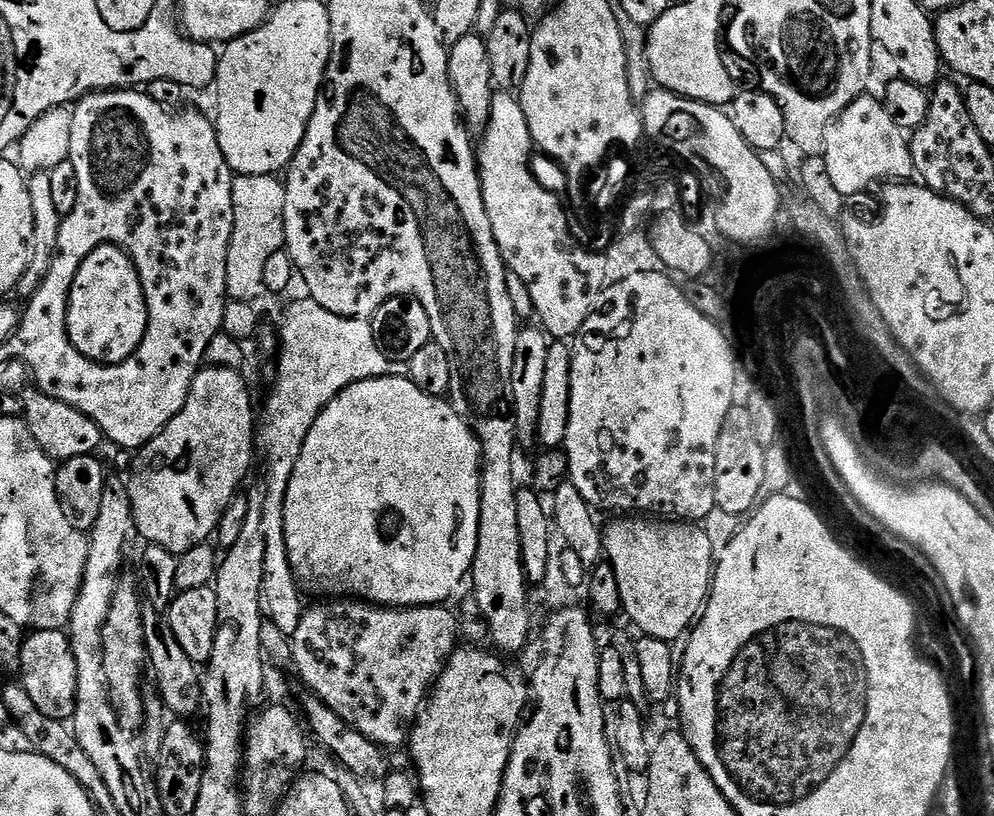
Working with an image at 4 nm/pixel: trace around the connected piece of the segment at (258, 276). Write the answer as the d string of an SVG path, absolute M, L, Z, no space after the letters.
M275 175L236 176L232 181L232 237L226 258L228 296L233 300L255 301L255 296L264 288L263 270L266 261L283 248L283 183Z

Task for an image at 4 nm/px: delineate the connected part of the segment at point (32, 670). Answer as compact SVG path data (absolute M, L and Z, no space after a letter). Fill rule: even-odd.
M63 629L29 633L21 648L20 664L24 666L26 674L25 678L22 678L23 685L34 700L34 704L38 706L38 710L48 718L65 722L73 719L79 676L69 635Z

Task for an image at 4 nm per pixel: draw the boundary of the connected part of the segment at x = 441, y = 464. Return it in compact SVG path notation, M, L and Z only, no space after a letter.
M378 376L375 380L359 380L357 384L351 384L349 388L334 397L320 412L320 416L314 422L310 434L306 434L306 442L302 446L302 454L298 454L298 462L294 466L294 474L290 478L290 486L286 490L286 548L290 558L290 566L294 570L297 581L301 585L313 584L316 588L328 588L328 596L332 598L355 598L370 604L379 604L390 608L417 608L420 604L438 604L443 605L460 588L460 583L465 583L466 577L471 573L472 563L475 560L475 550L478 546L479 530L479 500L477 481L481 479L482 456L478 451L477 441L474 439L474 432L467 424L465 417L460 416L452 408L447 399L439 396L431 396L429 392L423 392L414 381L407 376Z

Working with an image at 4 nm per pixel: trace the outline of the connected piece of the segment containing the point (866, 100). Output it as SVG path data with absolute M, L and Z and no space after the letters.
M861 93L851 106L842 111L828 124L824 132L823 142L820 147L824 157L827 174L843 198L849 198L866 189L870 184L882 180L908 180L913 177L915 168L913 158L909 152L908 140L905 133L894 122L892 116L879 97L872 97L870 93Z

